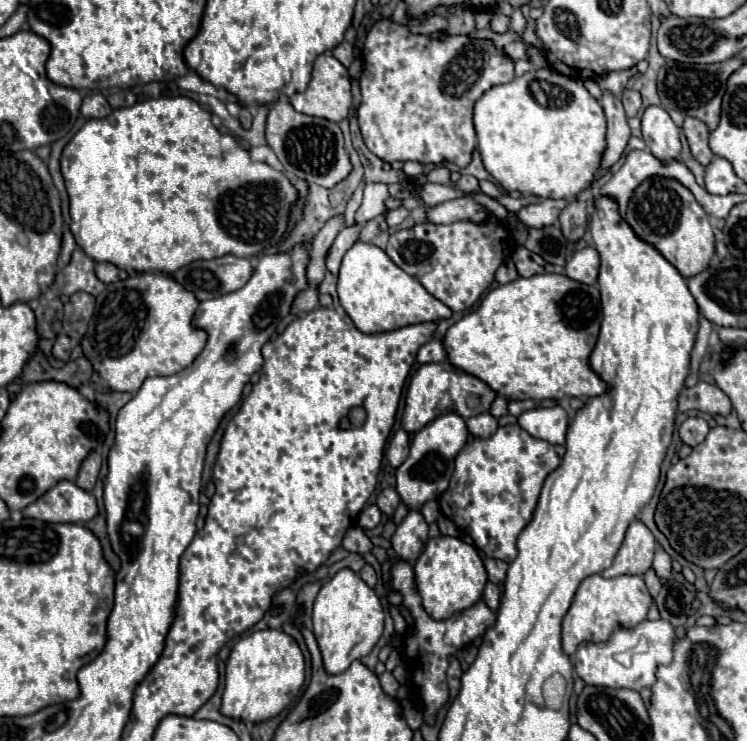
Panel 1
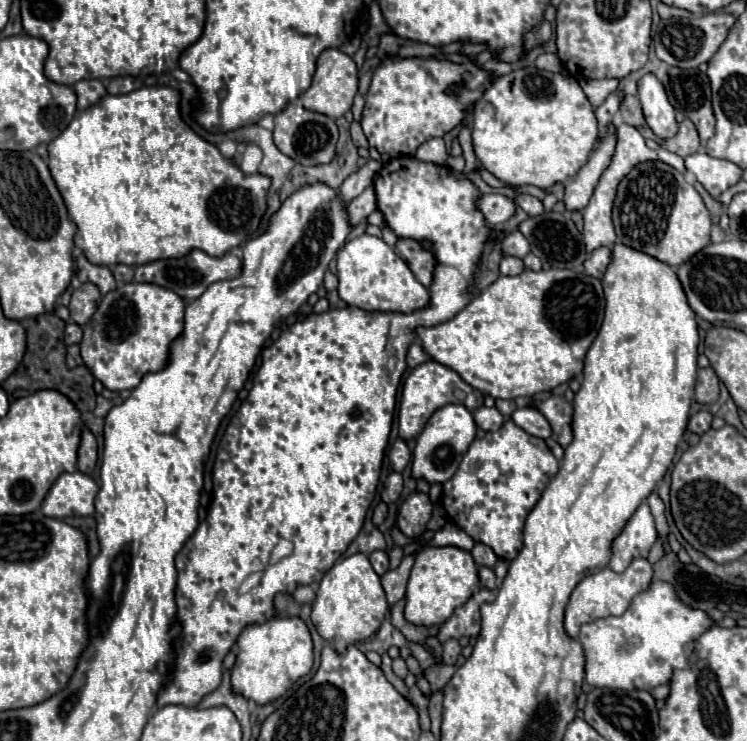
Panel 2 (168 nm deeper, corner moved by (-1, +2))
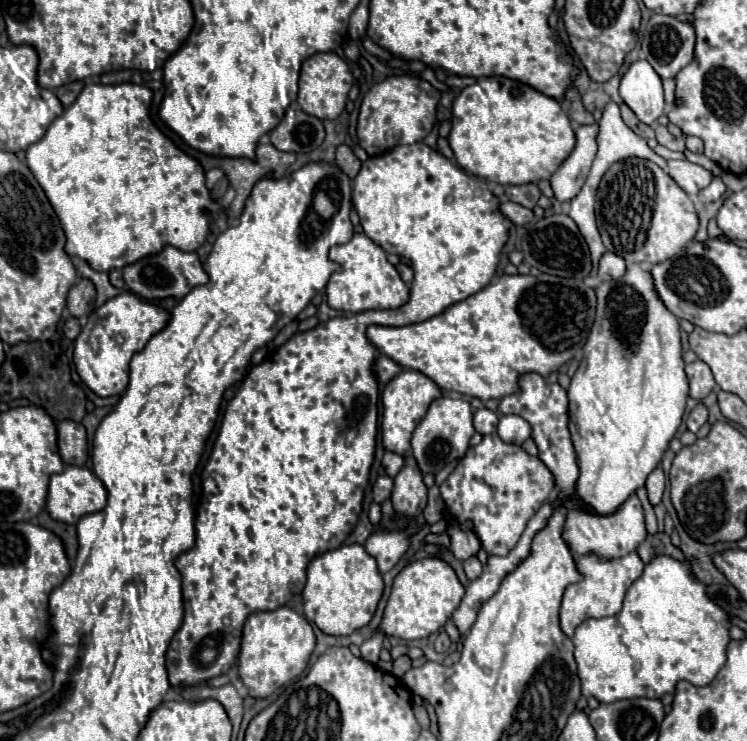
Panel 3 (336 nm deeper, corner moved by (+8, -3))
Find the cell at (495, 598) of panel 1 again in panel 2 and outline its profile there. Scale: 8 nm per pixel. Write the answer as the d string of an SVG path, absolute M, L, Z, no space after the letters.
M480 567L478 575L480 575L480 585L482 585L484 589L490 589L490 591L496 589L496 575L494 575L492 569L488 569L488 567Z

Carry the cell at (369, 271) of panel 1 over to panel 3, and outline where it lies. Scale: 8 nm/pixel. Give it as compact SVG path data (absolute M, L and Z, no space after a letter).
M355 234L349 242L331 248L329 258L341 266L341 272L331 274L327 282L327 302L333 310L343 312L365 312L365 310L387 310L399 308L409 300L409 288L399 278L393 264L389 264L387 254L369 236Z

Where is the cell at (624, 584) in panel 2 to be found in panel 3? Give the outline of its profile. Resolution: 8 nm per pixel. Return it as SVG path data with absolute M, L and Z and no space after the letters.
M637 550L629 552L623 558L613 558L613 560L601 560L595 554L585 554L577 556L577 570L581 572L581 582L571 584L565 588L563 602L561 602L561 630L567 636L573 636L573 630L587 618L603 618L603 616L613 616L621 610L625 592L629 586L641 576L643 572L643 560L637 556Z

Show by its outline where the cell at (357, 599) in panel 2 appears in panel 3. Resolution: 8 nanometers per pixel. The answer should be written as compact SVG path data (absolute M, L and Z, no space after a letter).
M345 544L315 556L307 568L307 584L303 588L303 614L315 622L325 634L347 636L369 624L383 596L383 578L377 562L361 544Z

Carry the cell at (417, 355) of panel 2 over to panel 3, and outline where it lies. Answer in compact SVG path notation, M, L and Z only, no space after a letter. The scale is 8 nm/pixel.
M375 356L375 364L373 364L373 372L375 372L375 378L381 382L381 384L387 384L393 376L397 376L401 372L401 368L389 360L387 356Z

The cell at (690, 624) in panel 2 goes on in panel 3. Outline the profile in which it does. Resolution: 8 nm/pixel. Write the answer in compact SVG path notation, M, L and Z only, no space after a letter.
M657 554L627 590L623 610L617 616L599 620L589 618L577 626L573 644L583 694L611 704L629 698L661 698L663 694L673 694L673 688L679 680L687 680L697 686L709 684L725 664L725 648L731 640L729 628L729 614L709 598L707 586L701 584L693 574L691 562L679 562L671 556Z

